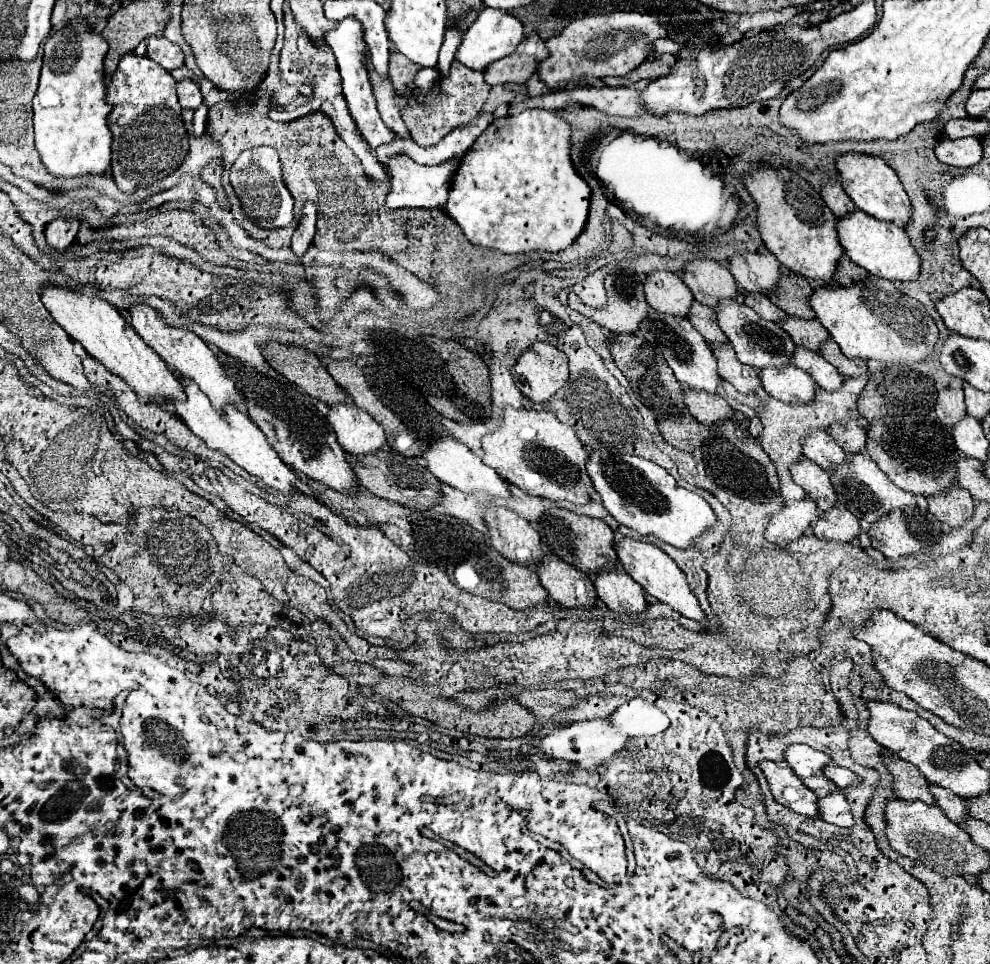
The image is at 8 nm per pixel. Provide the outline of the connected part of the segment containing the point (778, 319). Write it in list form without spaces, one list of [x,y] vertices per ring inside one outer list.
[[[750,293],[750,295],[744,297],[744,303],[746,303],[748,307],[752,307],[760,317],[770,319],[770,321],[774,321],[774,323],[782,323],[782,319],[786,319],[786,313],[784,313],[780,307],[776,307],[766,295]]]

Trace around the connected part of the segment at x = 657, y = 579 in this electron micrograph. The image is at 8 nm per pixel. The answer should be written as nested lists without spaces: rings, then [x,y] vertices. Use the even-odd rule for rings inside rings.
[[[622,537],[622,539],[616,541],[616,551],[618,551],[620,563],[626,569],[626,573],[636,583],[640,583],[642,589],[650,597],[654,597],[660,603],[666,603],[668,607],[672,607],[674,611],[682,613],[688,619],[694,619],[694,621],[704,621],[706,619],[706,613],[702,611],[702,607],[698,603],[698,597],[690,589],[684,571],[666,553],[662,553],[656,545],[644,543],[644,541],[636,541],[636,539],[630,539],[630,537]]]

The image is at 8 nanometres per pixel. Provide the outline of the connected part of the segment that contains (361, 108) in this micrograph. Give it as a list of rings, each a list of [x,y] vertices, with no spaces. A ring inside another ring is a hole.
[[[346,17],[344,21],[340,21],[340,25],[334,31],[326,33],[326,43],[330,45],[332,53],[336,55],[336,61],[338,61],[338,67],[340,67],[340,75],[342,75],[344,97],[346,97],[350,115],[354,117],[362,137],[368,141],[368,145],[372,149],[376,149],[382,143],[392,141],[394,133],[382,123],[380,113],[376,109],[376,99],[372,95],[372,85],[370,85],[366,63],[364,63],[366,55],[368,55],[368,47],[366,47],[366,41],[362,39],[362,25],[360,25],[360,21],[356,21],[356,17]]]

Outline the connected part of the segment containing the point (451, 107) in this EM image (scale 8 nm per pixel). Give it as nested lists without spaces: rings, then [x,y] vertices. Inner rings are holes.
[[[394,53],[390,55],[390,69],[388,75],[394,83],[394,89],[408,97],[408,107],[402,111],[402,119],[406,123],[406,127],[412,133],[412,139],[420,145],[420,147],[432,147],[436,143],[440,143],[448,133],[452,133],[456,127],[460,125],[468,125],[472,119],[478,117],[490,87],[484,83],[482,71],[474,71],[466,65],[462,65],[460,61],[452,61],[450,67],[450,75],[448,77],[440,77],[434,87],[422,95],[416,85],[412,83],[414,73],[420,69],[420,65],[408,61],[402,53]]]

